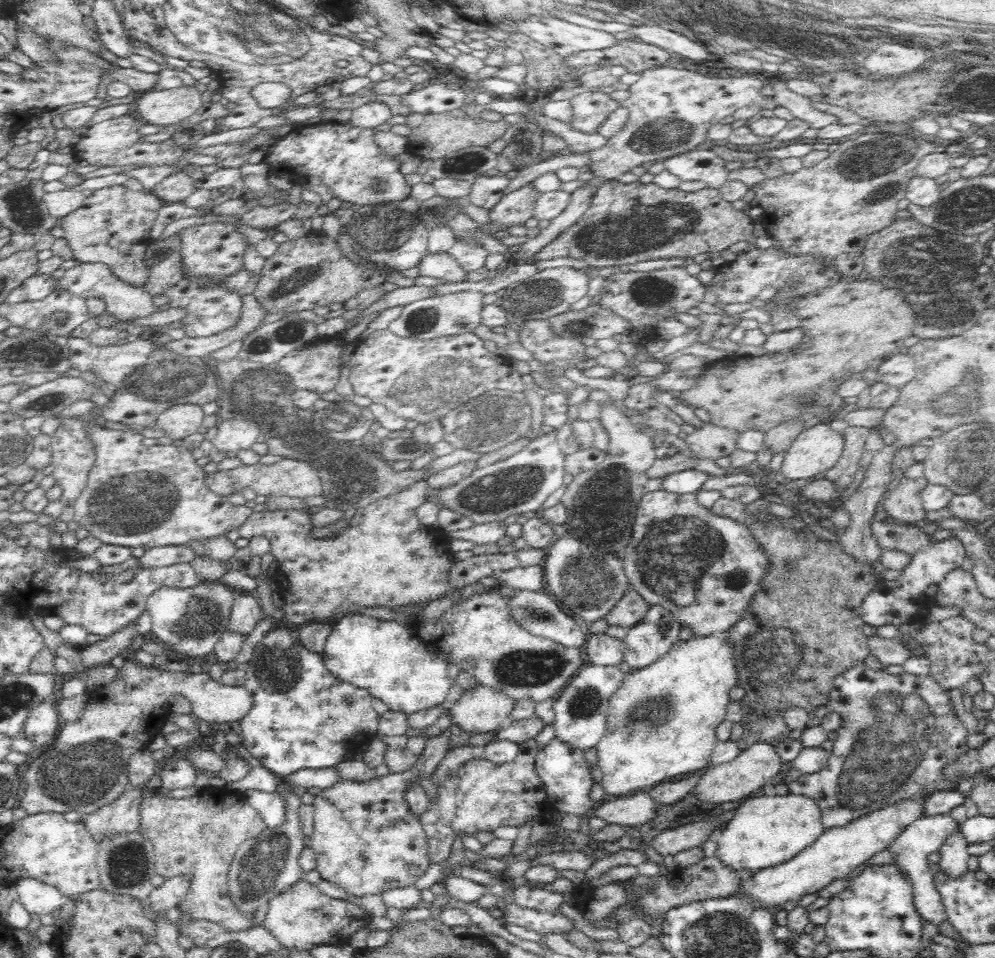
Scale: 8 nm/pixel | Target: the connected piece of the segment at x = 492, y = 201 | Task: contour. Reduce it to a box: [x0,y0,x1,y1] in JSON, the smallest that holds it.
[468,174,511,210]

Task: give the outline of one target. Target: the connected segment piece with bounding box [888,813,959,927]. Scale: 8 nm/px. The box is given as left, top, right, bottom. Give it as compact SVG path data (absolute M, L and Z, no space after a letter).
M950 813L939 814L936 816L920 817L911 822L898 838L894 839L893 844L888 849L893 855L892 865L909 880L912 887L912 900L916 912L922 920L930 921L932 925L938 927L947 919L945 906L941 903L941 894L937 891L933 881L932 872L928 862L928 856L939 851L944 844L944 839L950 833L958 829L959 824L950 817Z

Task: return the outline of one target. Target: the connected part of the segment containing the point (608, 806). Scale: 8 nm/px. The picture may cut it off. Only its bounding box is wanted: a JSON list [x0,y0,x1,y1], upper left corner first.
[595,792,658,826]

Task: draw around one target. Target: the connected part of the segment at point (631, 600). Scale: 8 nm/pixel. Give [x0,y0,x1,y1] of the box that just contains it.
[604,588,649,629]

